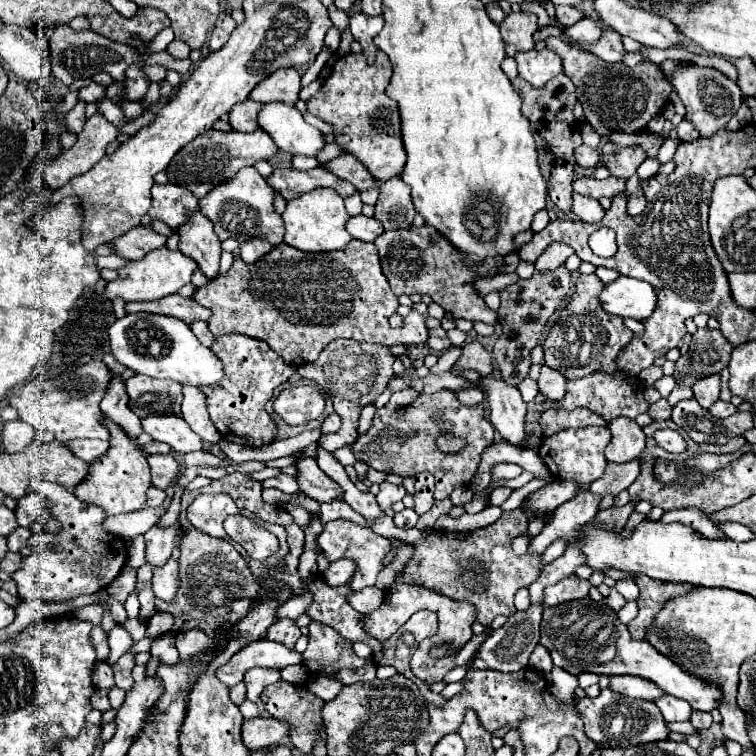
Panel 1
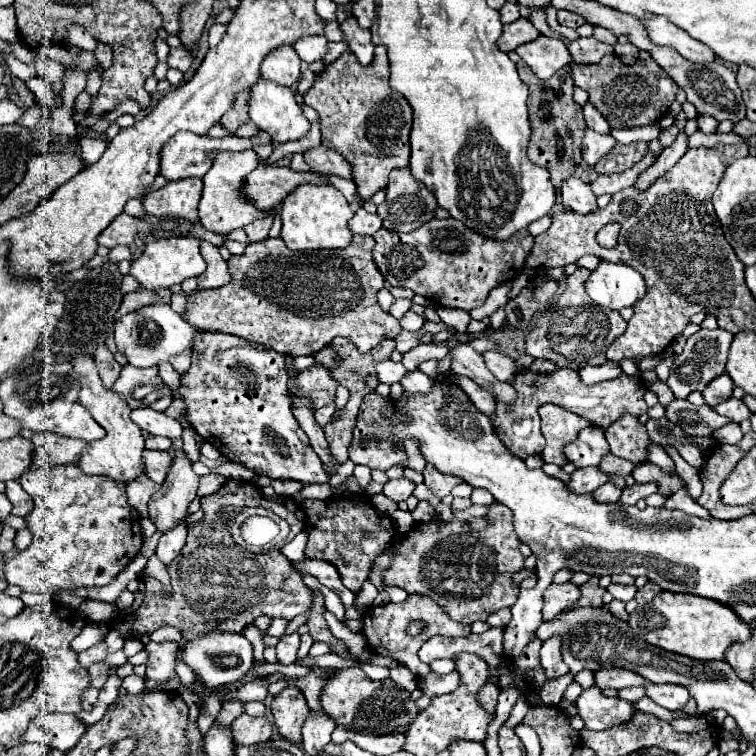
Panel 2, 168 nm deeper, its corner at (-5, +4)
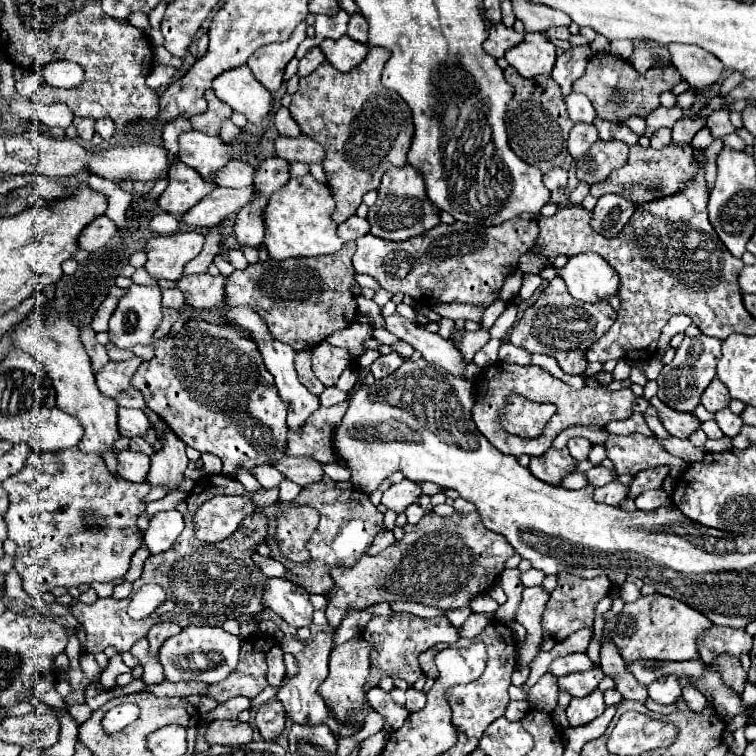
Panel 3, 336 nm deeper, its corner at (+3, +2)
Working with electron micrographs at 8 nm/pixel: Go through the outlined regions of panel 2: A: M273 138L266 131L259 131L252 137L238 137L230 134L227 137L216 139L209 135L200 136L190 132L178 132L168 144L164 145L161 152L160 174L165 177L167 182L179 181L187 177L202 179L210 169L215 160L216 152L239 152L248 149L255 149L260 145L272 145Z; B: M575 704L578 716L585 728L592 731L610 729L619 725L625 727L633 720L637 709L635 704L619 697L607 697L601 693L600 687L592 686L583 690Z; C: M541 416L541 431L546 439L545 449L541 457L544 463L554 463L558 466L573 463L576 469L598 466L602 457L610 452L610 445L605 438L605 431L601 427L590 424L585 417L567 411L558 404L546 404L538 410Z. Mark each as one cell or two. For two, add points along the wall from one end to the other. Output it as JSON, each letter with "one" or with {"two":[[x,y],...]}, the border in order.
{"A":"one","B":"one","C":{"two":[[590,424],[561,450],[568,460]]}}

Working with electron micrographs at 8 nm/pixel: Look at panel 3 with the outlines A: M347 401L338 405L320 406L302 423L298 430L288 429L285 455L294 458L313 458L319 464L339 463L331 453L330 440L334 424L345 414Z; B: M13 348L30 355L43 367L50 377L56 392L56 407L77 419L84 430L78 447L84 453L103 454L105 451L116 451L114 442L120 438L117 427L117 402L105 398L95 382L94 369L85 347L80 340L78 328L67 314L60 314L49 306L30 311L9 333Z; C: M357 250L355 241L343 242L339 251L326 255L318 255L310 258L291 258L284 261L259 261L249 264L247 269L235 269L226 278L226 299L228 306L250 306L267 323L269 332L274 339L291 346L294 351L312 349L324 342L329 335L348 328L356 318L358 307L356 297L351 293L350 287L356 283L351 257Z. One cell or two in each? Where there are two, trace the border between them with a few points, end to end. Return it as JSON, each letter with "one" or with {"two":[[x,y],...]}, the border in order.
{"A":"one","B":"one","C":"one"}

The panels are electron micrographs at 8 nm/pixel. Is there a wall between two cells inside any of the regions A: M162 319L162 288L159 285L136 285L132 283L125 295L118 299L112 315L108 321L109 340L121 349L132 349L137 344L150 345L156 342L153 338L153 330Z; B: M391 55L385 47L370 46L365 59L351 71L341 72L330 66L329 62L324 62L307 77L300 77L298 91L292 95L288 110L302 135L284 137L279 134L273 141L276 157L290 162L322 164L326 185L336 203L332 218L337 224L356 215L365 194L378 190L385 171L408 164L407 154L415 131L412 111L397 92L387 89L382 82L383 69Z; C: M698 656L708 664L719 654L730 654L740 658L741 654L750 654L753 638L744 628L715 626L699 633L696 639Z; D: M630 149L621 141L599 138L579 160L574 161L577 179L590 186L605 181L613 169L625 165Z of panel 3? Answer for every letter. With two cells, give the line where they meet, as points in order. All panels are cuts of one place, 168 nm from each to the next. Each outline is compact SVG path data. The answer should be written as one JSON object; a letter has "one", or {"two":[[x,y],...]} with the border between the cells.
{"A":"one","B":{"two":[[302,135],[310,136],[323,147],[322,164]]},"C":"one","D":"one"}

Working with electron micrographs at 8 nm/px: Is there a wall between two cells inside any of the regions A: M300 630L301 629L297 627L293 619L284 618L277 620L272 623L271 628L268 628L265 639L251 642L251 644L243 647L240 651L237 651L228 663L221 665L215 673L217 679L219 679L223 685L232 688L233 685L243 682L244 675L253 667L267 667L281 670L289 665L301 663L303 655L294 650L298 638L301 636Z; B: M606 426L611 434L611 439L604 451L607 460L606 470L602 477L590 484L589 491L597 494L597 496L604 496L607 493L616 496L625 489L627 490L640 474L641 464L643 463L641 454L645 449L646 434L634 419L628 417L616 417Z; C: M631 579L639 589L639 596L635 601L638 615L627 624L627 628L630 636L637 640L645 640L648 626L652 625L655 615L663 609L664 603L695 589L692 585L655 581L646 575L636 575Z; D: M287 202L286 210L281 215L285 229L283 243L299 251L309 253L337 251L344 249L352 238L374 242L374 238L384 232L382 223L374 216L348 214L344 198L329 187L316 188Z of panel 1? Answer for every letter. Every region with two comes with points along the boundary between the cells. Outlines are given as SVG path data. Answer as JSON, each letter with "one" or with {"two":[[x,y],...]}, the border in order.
{"A":{"two":[[265,638],[279,642],[293,649]]},"B":{"two":[[640,456],[636,455],[625,462],[607,461]]},"C":"one","D":{"two":[[350,215],[344,225],[345,230],[352,237]]}}

